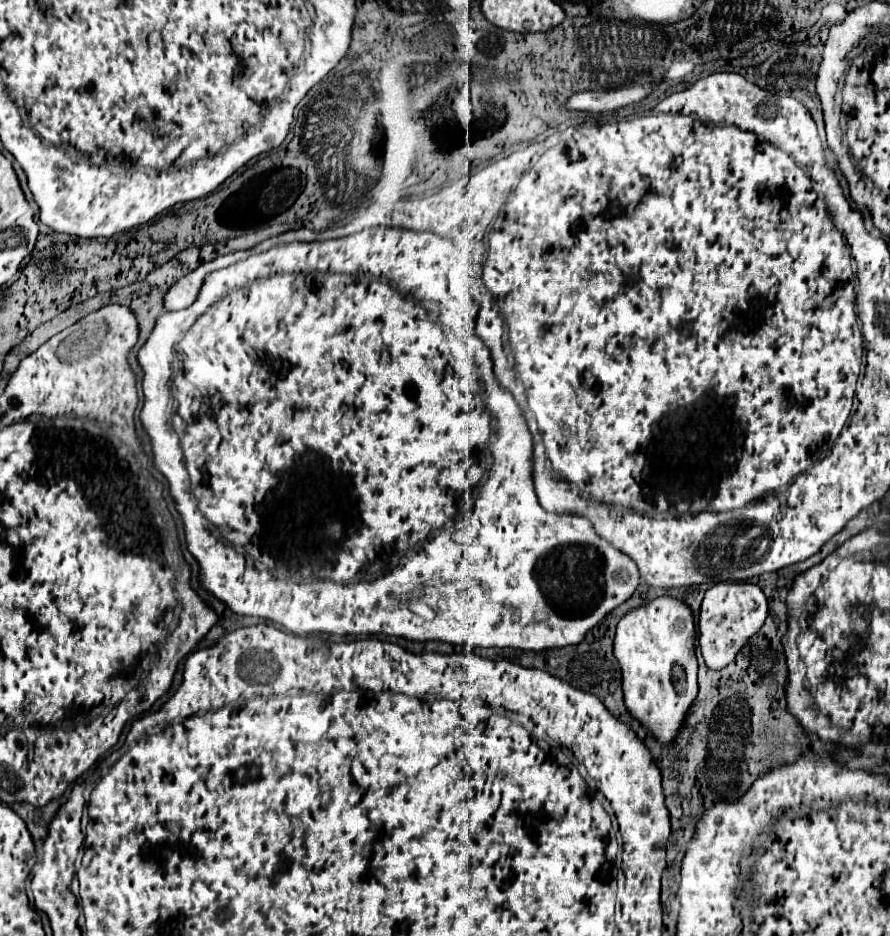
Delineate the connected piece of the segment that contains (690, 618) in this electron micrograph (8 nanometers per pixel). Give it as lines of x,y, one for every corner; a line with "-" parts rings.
664,595
656,597
650,603
628,611
616,625
614,637
614,655
622,665
622,687
628,711
646,725
660,743
670,743
680,733
684,723
686,711
696,699
698,685
696,685
696,627
694,627
694,613
686,601

